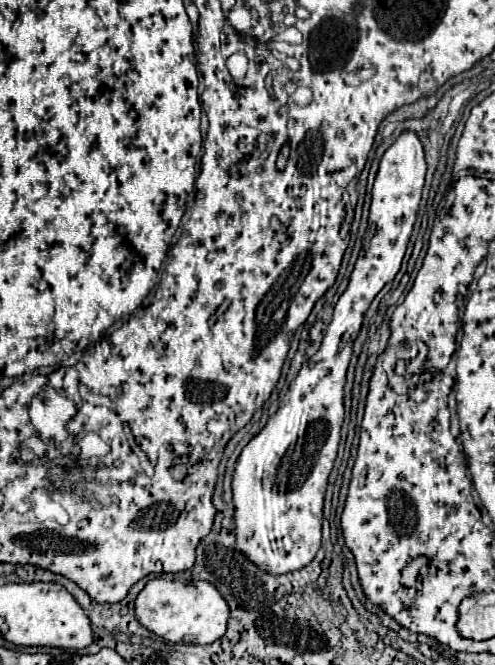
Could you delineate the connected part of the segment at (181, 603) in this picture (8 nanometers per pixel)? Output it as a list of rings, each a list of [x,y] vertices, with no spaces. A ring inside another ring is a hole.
[[[155,577],[139,593],[135,613],[143,627],[167,641],[207,645],[225,635],[231,611],[219,589],[207,581],[167,581]]]

